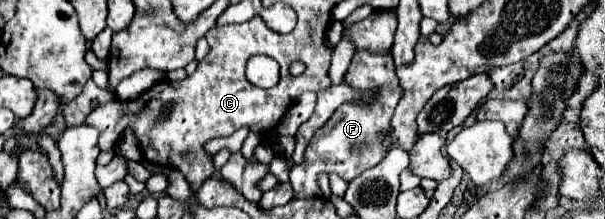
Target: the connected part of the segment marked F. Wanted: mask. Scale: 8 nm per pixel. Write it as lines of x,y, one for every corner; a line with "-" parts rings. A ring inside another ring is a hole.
356,51
344,75
344,83
348,83
352,89
358,89
358,91
376,89
376,95
370,101
362,99
362,101
344,103
342,107
334,111
334,115
330,117
330,121
326,121
326,125
318,131
318,135
312,137
304,153
304,161
300,165
294,165
290,171
290,183
294,187
296,199
320,197
320,187
316,183
318,173
338,173
342,179
352,181
366,169
378,165
386,157
392,145
390,135
382,135
390,131
390,119
394,115
398,101
402,99
402,87
396,77
392,55

